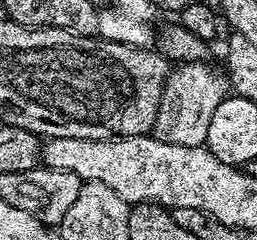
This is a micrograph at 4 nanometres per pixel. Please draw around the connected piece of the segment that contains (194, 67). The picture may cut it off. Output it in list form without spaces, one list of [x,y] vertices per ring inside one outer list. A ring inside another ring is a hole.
[[[208,62],[183,63],[170,70],[163,85],[163,97],[159,101],[159,113],[155,113],[152,136],[171,145],[188,147],[205,146],[207,129],[211,125],[211,116],[215,109],[230,94],[228,78],[219,70],[208,67]]]

